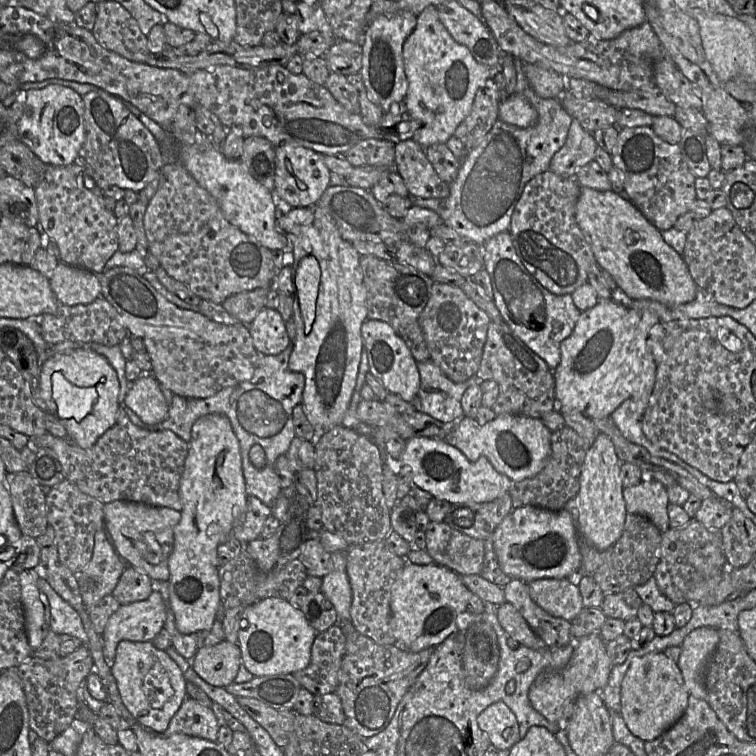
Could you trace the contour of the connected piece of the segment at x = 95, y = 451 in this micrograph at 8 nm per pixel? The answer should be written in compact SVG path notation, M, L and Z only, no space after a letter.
M124 404L123 409L119 407L117 412L117 418L115 424L109 428L98 440L97 442L90 448L84 449L79 447L69 438L58 438L52 435L49 432L46 432L42 435L38 435L31 438L34 446L39 448L47 448L52 450L56 456L58 457L65 474L65 478L74 483L83 493L88 494L102 502L103 504L115 501L115 500L123 500L123 501L131 501L144 503L151 506L159 506L159 507L169 507L174 510L180 511L183 508L181 497L180 497L180 478L182 476L184 470L184 463L189 451L189 443L181 439L177 434L175 434L171 430L163 430L163 431L149 431L142 429L131 422L124 409L126 405Z

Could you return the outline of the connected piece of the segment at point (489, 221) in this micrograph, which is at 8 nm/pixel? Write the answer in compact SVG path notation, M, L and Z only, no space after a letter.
M515 59L515 93L525 97L537 110L537 122L531 127L519 128L498 119L479 144L469 150L466 157L461 161L457 178L449 184L450 194L447 198L411 197L414 206L435 211L444 223L453 228L458 234L482 247L493 236L509 231L512 214L526 184L536 175L549 169L553 156L566 142L573 119L558 98L541 98L534 92L525 75L523 66L522 61Z

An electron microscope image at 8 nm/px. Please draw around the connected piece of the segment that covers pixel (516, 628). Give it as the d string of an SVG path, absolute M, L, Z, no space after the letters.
M509 602L497 606L497 618L509 637L534 650L547 646L531 629L520 612Z

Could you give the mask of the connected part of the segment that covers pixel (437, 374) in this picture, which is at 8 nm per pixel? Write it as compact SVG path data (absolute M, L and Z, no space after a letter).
M430 359L417 362L417 367L419 370L420 388L416 397L421 402L421 412L428 414L442 423L455 424L460 418L464 417L461 404L463 393L471 385L480 383L478 377L474 375L464 382L453 382Z

